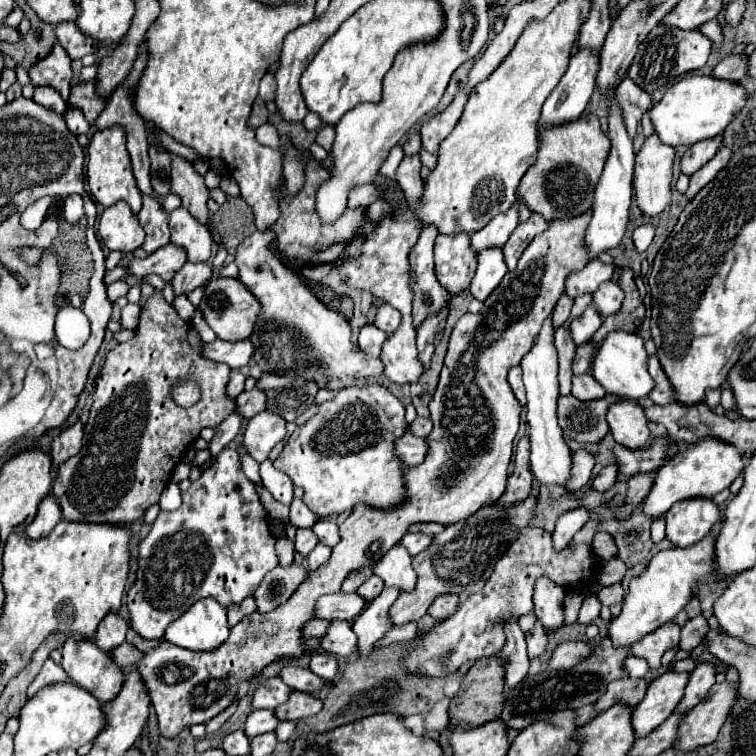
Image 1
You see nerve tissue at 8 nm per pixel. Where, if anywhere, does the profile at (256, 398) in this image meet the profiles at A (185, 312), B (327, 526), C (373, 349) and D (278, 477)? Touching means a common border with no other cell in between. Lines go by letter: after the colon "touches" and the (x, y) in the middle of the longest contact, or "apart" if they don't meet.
A: apart
B: apart
C: apart
D: apart

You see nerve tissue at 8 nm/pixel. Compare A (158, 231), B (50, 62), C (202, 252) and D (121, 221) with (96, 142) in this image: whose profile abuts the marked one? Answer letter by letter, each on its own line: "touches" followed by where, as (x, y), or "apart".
A: touches (141, 203)
B: apart
C: apart
D: touches (125, 202)

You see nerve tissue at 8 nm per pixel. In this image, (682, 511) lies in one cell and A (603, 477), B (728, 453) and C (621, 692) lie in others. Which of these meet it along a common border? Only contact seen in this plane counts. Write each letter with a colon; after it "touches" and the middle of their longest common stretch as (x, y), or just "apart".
A: apart
B: touches (686, 498)
C: apart

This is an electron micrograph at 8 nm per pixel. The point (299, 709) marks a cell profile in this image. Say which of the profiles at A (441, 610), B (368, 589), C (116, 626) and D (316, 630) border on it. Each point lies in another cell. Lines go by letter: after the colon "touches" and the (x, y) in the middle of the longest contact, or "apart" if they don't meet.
A: apart
B: apart
C: apart
D: apart

